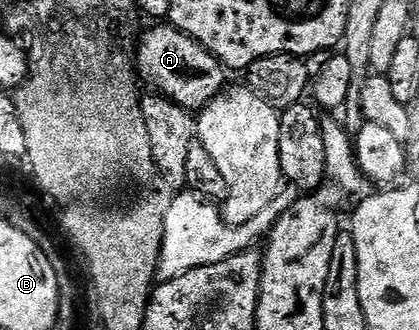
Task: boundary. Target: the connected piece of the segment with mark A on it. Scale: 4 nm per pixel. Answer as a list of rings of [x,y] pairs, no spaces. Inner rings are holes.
[[[154,24],[150,31],[138,42],[136,70],[147,78],[163,97],[177,103],[185,110],[197,112],[224,88],[227,71],[210,51],[205,50],[198,41],[182,33],[173,24]],[[166,25],[166,26],[162,26]]]

